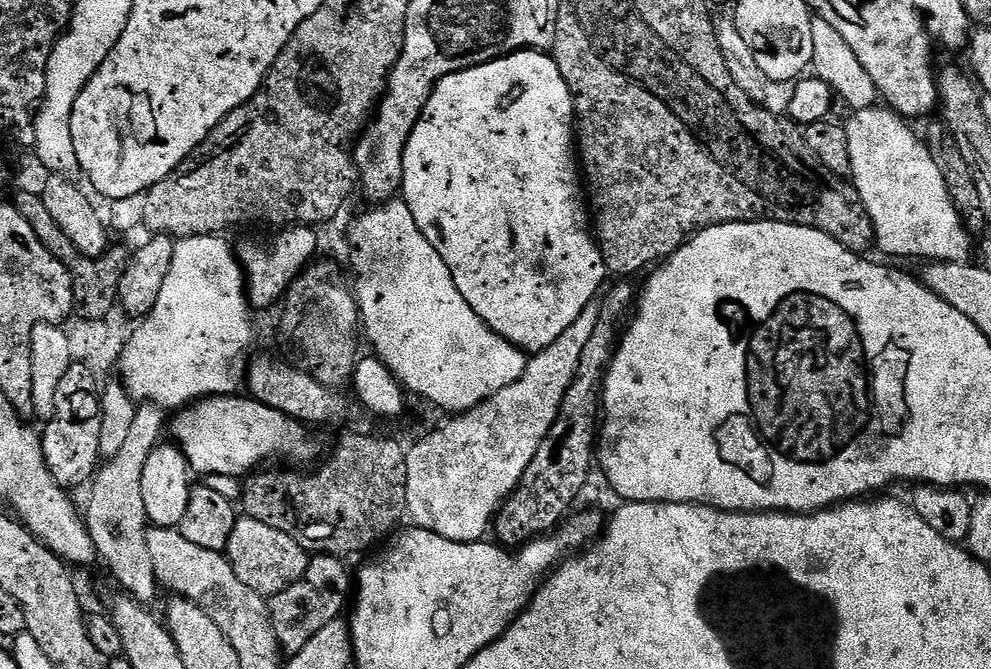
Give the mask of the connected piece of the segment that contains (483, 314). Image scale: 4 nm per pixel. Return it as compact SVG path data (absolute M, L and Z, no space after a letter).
M547 51L512 52L497 60L461 72L452 72L439 80L406 142L400 192L418 230L424 235L426 242L430 242L430 246L438 250L442 262L446 262L454 278L454 286L458 286L458 294L462 294L462 298L470 302L470 310L474 310L474 314L478 314L478 318L482 318L482 322L486 322L490 330L509 340L515 348L521 348L525 354L541 352L546 350L546 346L558 342L558 337L567 330L570 322L574 322L574 318L578 318L578 314L582 314L582 310L586 310L586 306L597 299L601 291L600 283L606 277L606 269L600 247L596 245L590 231L589 213L582 207L582 180L578 175L578 153L574 147L572 95L555 60Z

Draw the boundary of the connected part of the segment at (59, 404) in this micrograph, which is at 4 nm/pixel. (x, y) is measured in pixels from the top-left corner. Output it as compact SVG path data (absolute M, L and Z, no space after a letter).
M73 363L70 370L66 370L66 375L62 377L62 382L54 393L54 412L42 428L42 443L44 445L44 461L59 488L73 490L72 488L82 487L81 489L83 489L96 475L102 463L100 454L100 392L98 391L98 382L84 364Z

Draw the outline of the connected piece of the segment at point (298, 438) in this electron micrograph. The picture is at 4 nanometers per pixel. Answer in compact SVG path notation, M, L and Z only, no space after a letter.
M244 394L206 396L180 408L173 416L171 439L188 459L189 469L201 472L204 478L244 478L259 469L263 460L275 456L289 460L292 466L312 466L321 459L320 444L312 437L311 427Z

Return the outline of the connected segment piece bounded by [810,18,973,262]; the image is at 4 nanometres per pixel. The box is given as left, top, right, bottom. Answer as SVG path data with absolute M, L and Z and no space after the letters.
M816 18L812 22L812 37L814 38L814 54L810 65L814 76L824 83L828 83L833 93L840 96L852 108L864 108L861 112L853 114L846 120L848 141L850 142L850 166L852 174L851 183L855 184L862 202L872 219L872 229L875 232L874 244L881 248L888 256L921 256L924 262L964 262L969 259L972 252L972 240L967 228L964 226L956 207L950 202L948 191L944 185L942 174L934 166L928 149L924 147L921 137L916 136L907 128L905 121L887 107L868 108L878 93L870 74L862 70L862 62L846 46L842 34L830 26L830 22Z

